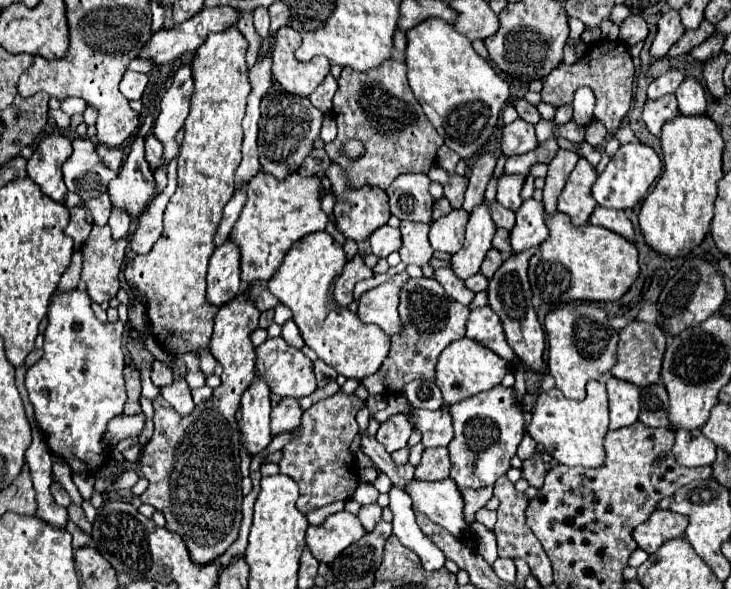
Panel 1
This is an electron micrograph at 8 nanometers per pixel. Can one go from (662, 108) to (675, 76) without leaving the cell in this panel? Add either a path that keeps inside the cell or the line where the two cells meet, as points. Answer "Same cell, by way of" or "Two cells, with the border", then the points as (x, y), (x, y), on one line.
Two cells, with the border (646, 99), (656, 101), (657, 99), (662, 98), (662, 96), (675, 94)

